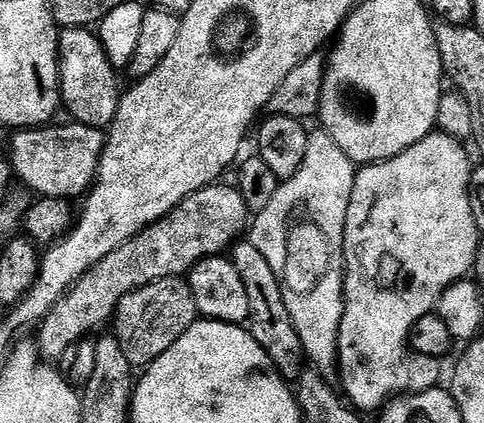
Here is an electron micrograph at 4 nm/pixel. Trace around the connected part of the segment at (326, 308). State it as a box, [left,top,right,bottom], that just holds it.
[248,128,356,379]

